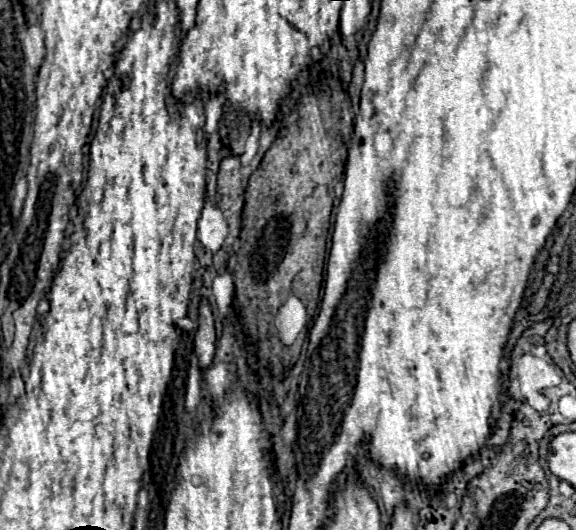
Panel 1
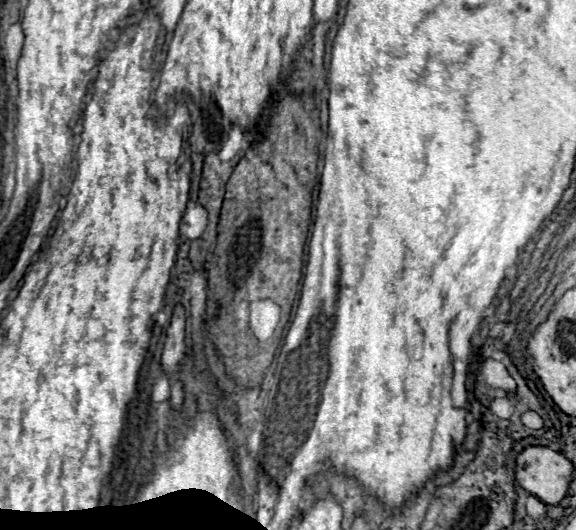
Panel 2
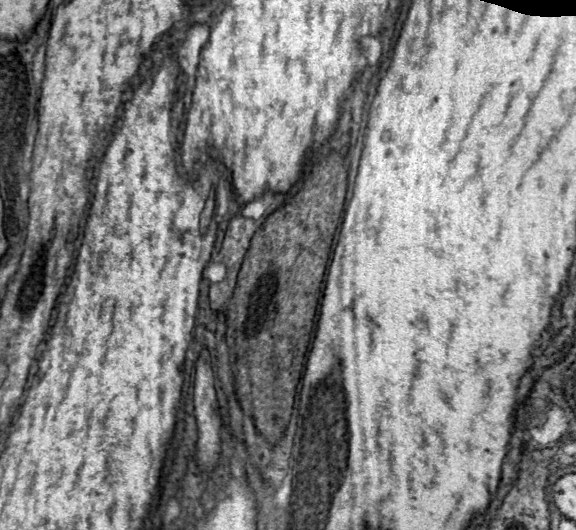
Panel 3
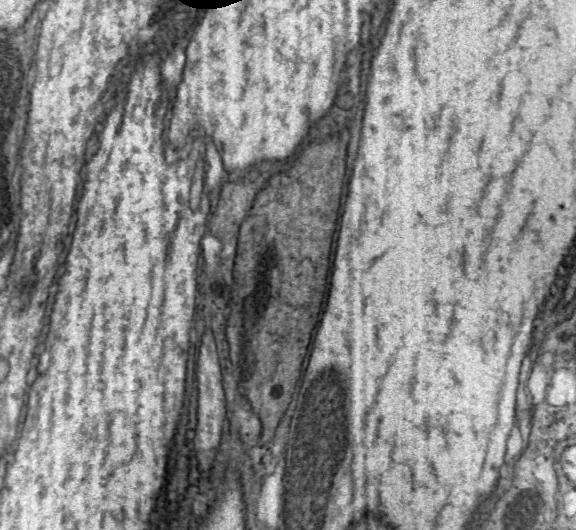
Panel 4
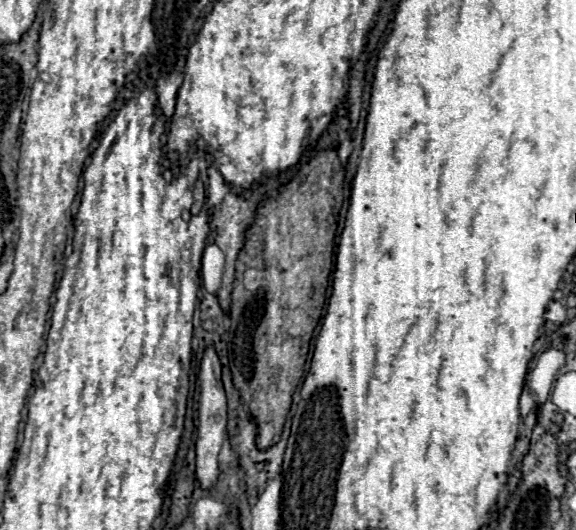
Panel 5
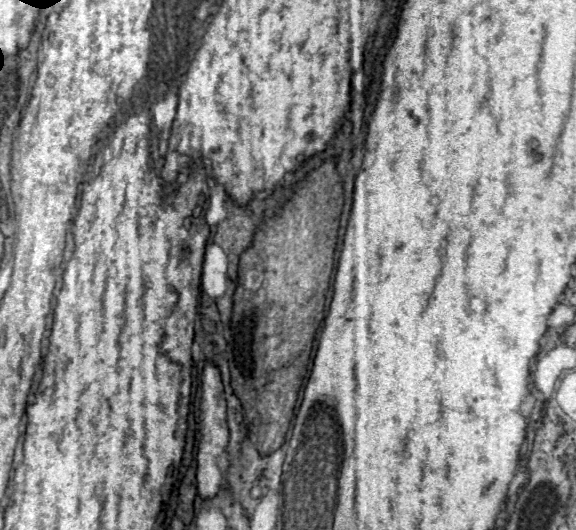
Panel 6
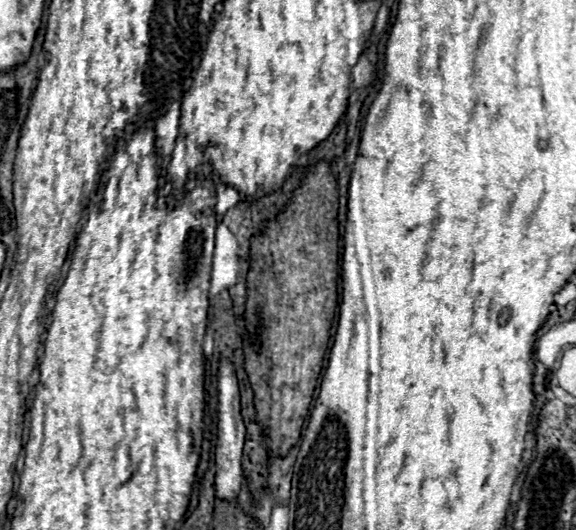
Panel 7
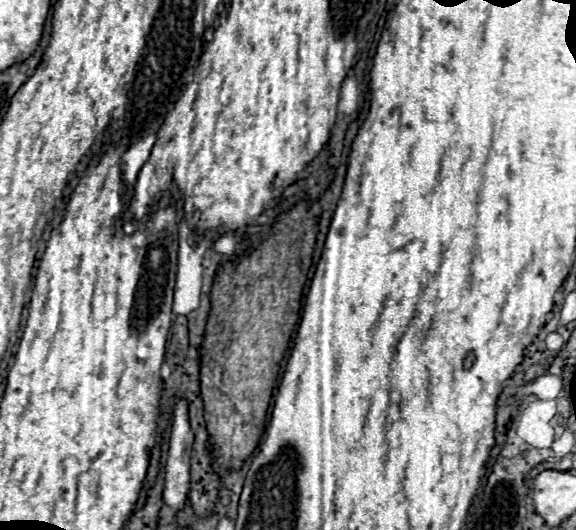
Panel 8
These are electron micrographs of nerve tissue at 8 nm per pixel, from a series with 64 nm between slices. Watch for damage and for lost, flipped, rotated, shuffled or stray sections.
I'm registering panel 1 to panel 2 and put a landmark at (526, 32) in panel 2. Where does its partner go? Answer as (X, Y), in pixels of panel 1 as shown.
(538, 13)

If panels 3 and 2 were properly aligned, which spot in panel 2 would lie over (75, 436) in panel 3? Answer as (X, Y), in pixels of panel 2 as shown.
(42, 403)

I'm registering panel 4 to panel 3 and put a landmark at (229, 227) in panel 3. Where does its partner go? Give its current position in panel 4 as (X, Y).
(221, 187)

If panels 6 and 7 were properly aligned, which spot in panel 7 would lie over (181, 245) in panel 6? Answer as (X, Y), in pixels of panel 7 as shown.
(190, 231)

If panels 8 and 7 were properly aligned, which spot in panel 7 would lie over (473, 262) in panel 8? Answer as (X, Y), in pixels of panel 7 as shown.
(509, 229)

